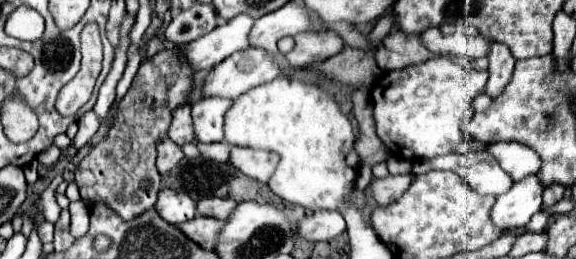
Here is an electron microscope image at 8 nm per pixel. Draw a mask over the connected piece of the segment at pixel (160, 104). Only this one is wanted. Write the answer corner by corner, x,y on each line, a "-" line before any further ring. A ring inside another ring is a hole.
168,45
154,57
148,57
118,107
118,119
108,139
98,143
78,165
76,185
84,203
106,203
122,219
134,219
152,209
160,193
160,173
156,169
156,147
168,139
172,111
188,103
192,93
194,69
186,61
186,53
178,45

